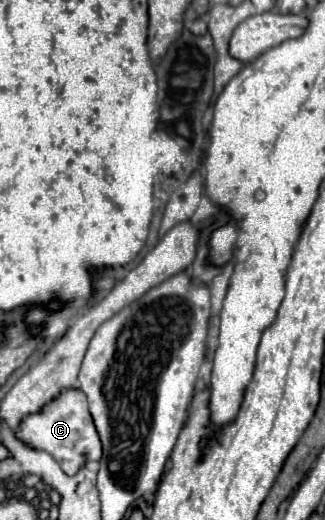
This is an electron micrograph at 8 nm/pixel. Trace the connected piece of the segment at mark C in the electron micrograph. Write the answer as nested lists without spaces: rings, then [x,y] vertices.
[[[78,389],[70,391],[70,401],[68,401],[68,397],[60,397],[50,405],[50,409],[44,409],[44,413],[26,417],[20,423],[16,437],[20,437],[20,441],[24,441],[26,445],[32,445],[34,449],[44,449],[44,451],[52,453],[52,457],[56,457],[56,461],[62,465],[64,473],[68,473],[68,475],[78,473],[78,469],[86,461],[90,461],[90,459],[98,461],[102,457],[102,443],[96,433],[92,415],[88,411],[86,395]]]

